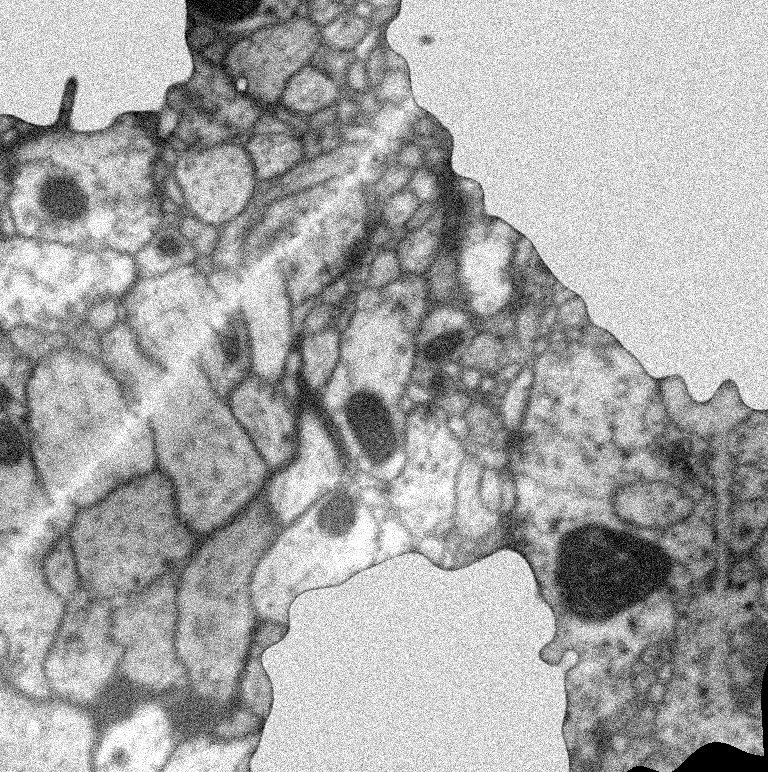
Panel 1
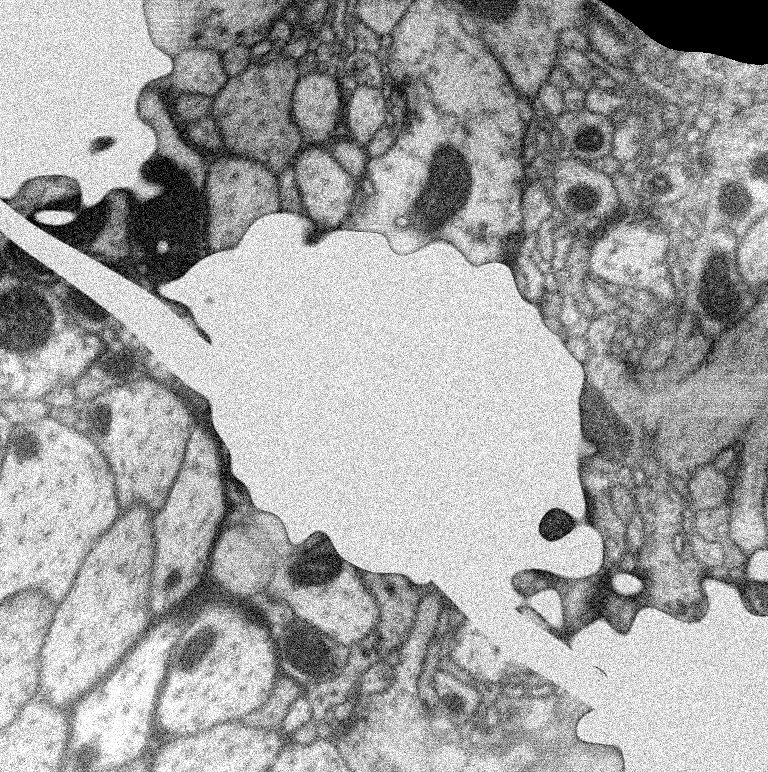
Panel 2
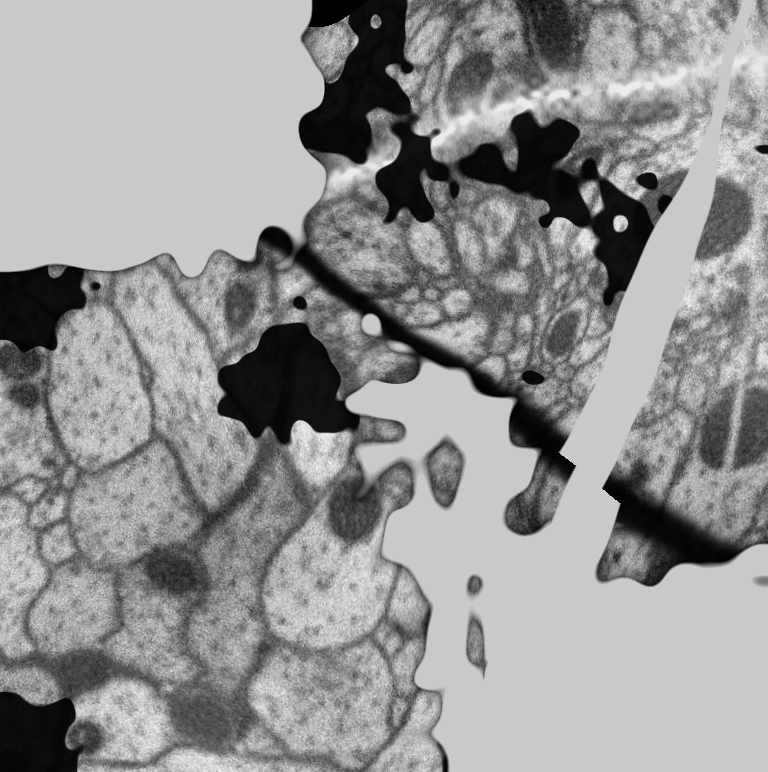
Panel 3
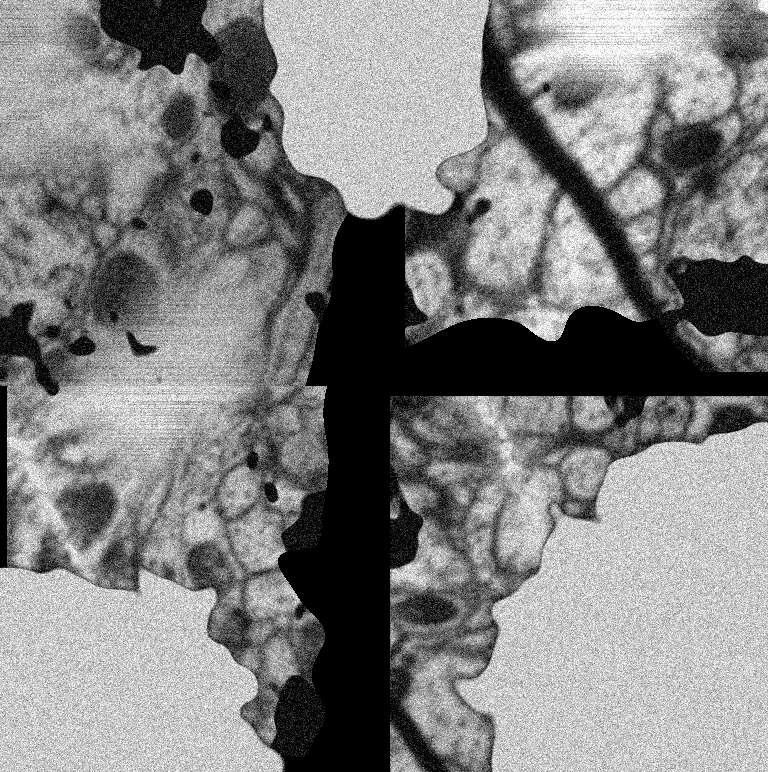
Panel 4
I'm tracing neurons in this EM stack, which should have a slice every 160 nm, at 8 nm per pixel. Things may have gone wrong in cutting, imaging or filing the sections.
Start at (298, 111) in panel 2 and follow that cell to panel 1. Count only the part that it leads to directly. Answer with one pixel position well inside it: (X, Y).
(308, 92)

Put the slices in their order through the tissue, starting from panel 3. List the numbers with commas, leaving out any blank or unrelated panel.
3, 1, 4, 2

